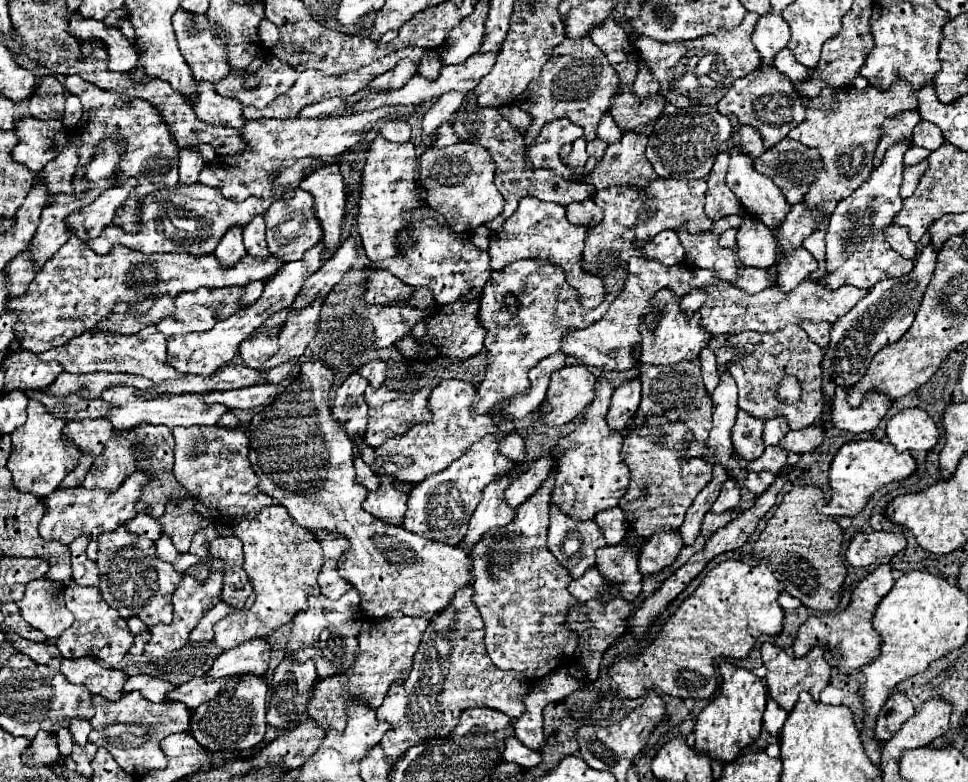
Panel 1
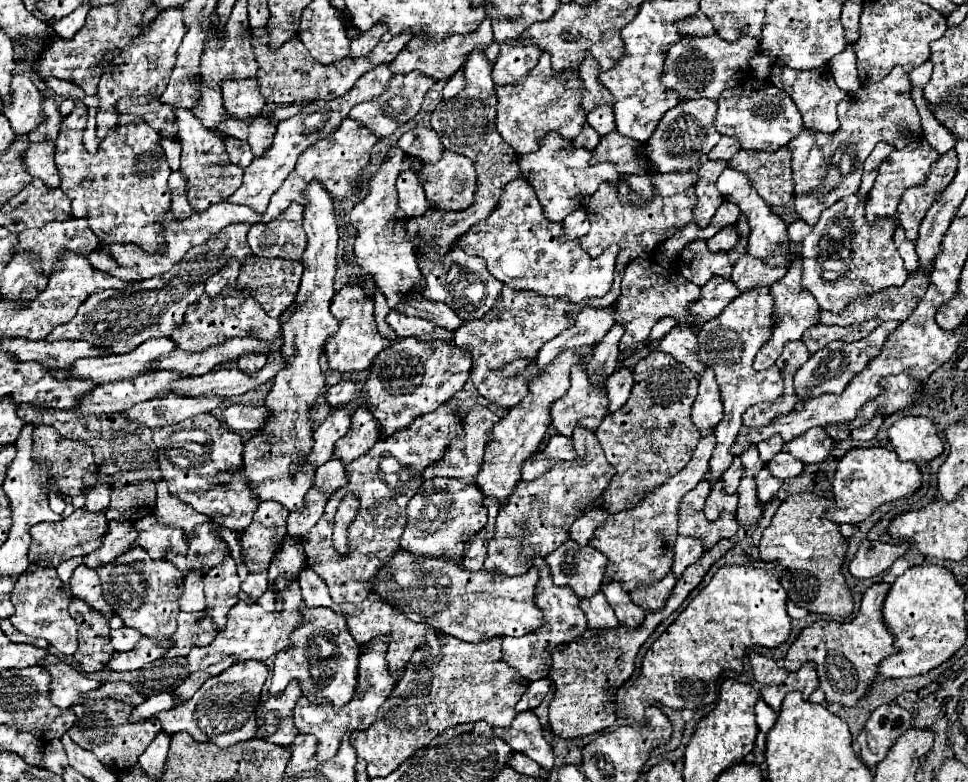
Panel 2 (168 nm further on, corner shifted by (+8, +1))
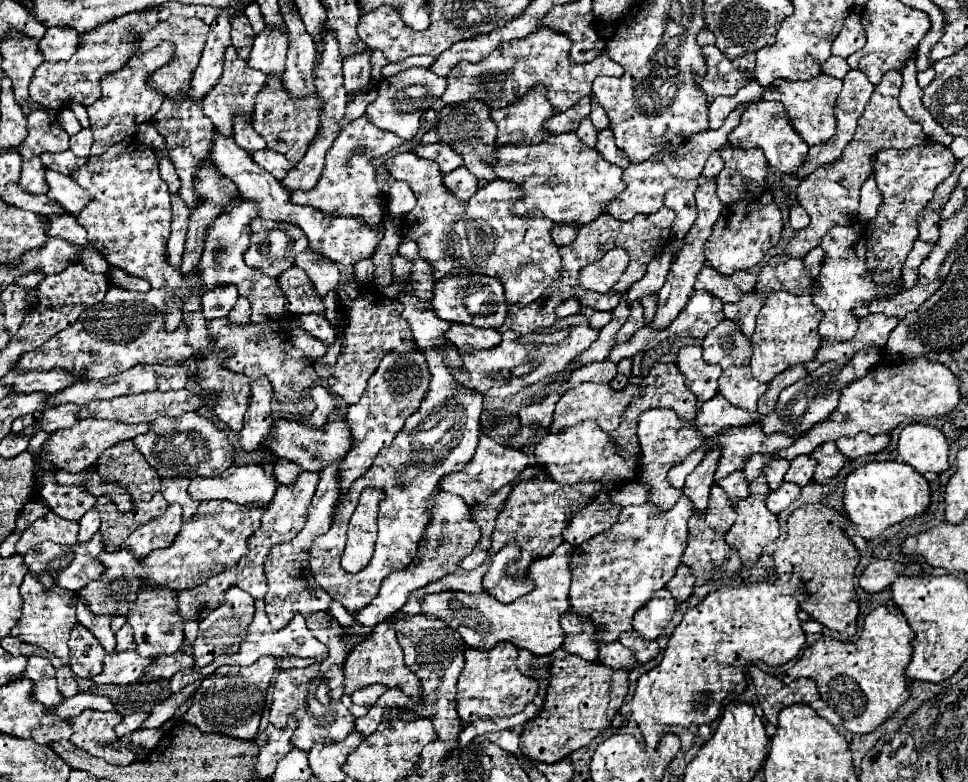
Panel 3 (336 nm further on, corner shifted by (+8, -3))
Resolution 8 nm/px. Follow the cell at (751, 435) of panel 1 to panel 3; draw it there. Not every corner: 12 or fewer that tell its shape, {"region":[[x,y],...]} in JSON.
{"region":[[766,476],[750,482],[726,540],[744,564],[778,538],[776,514],[764,508]]}

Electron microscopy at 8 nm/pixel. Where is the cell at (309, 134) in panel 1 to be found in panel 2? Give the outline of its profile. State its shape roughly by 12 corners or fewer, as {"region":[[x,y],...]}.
{"region":[[394,74],[350,118],[390,136],[418,114],[434,80]]}

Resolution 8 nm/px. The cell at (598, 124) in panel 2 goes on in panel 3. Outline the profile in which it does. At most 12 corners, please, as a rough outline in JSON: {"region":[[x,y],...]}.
{"region":[[592,100],[590,120],[596,132],[610,128],[606,110]]}

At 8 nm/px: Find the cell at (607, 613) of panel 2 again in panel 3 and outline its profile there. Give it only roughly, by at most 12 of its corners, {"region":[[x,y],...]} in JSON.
{"region":[[618,640],[598,644],[598,656],[610,668],[634,668],[634,654]]}

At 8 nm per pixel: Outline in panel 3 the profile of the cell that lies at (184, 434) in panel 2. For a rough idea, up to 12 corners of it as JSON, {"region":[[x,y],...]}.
{"region":[[196,412],[134,438],[166,476],[218,476],[230,438]]}

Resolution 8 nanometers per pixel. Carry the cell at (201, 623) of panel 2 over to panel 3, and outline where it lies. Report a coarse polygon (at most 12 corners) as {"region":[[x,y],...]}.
{"region":[[192,644],[170,656],[160,656],[146,674],[172,678],[194,666]]}

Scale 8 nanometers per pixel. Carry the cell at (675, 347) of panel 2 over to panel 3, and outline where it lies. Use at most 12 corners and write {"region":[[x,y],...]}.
{"region":[[682,346],[676,364],[700,402],[718,392],[720,368],[700,346]]}

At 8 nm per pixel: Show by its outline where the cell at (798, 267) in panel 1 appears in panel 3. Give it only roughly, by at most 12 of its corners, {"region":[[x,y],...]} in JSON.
{"region":[[770,292],[756,318],[752,376],[812,360],[822,312]]}

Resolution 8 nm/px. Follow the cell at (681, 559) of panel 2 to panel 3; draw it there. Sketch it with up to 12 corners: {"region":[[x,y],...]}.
{"region":[[680,564],[668,590],[680,602],[694,592],[696,580]]}

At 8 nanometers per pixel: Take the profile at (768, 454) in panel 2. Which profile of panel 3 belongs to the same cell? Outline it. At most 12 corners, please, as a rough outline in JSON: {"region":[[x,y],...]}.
{"region":[[778,456],[768,460],[764,474],[772,490],[780,486],[788,464]]}

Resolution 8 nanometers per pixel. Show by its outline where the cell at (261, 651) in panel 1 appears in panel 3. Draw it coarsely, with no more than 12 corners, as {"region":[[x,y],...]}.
{"region":[[200,682],[168,696],[150,712],[142,728],[158,728],[192,698]]}

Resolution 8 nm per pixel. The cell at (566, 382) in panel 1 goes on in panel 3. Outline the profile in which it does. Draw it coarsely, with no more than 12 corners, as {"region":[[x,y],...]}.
{"region":[[640,378],[616,392],[582,382],[556,402],[548,432],[594,420],[612,432]]}

